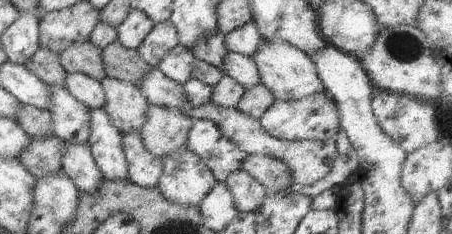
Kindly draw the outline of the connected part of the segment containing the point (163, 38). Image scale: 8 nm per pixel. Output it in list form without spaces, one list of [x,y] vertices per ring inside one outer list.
[[[167,20],[167,22],[155,24],[136,51],[149,66],[157,69],[165,55],[177,45],[179,42],[176,28],[170,20]]]

